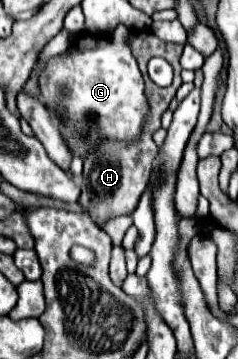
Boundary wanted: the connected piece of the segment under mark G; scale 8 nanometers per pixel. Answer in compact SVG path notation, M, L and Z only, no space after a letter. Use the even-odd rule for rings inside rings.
M119 25L111 33L111 37L99 41L97 49L83 51L83 53L71 51L71 53L57 55L57 57L49 59L49 63L45 65L45 69L41 73L39 85L41 85L43 101L49 107L55 107L55 103L61 101L61 105L63 105L63 113L61 113L63 115L63 137L67 139L71 151L75 155L81 155L81 157L87 155L87 151L91 147L95 147L99 141L103 141L103 139L133 141L141 133L141 127L143 127L145 117L149 113L149 105L147 105L147 97L143 93L145 85L143 85L141 71L139 71L139 67L135 63L135 57L131 55L131 49L127 47L127 35L129 35L129 29L125 25ZM63 87L67 87L71 91L67 97L61 95Z

